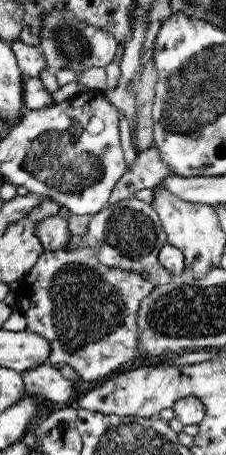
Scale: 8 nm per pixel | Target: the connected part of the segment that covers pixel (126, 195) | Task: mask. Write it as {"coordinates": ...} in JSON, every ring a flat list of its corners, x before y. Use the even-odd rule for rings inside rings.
{"coordinates":[[153,145,140,152,127,173,117,181,107,205,130,199,139,190,155,188,169,175,175,175,175,172,163,163,161,154]]}

